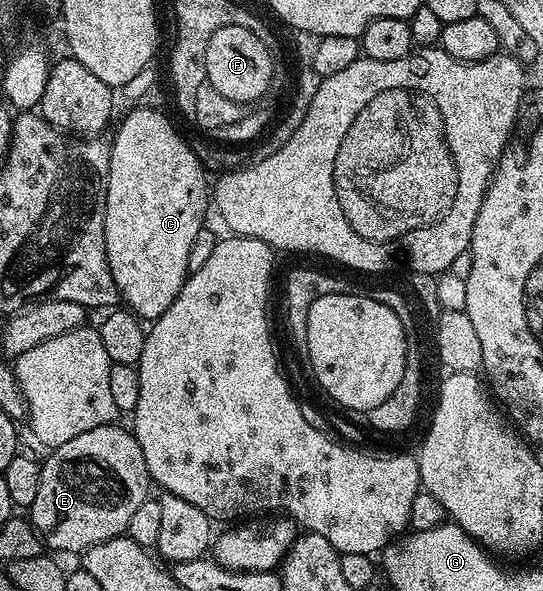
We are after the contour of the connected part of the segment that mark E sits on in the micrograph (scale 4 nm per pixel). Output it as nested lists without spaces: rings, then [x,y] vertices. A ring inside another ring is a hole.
[[[120,424],[90,428],[90,432],[82,432],[78,436],[74,436],[74,440],[66,440],[66,444],[55,447],[49,454],[52,455],[50,455],[48,459],[43,459],[40,468],[38,496],[34,496],[34,504],[30,508],[30,521],[32,527],[40,533],[40,539],[43,540],[45,547],[47,547],[49,551],[65,550],[68,554],[77,553],[76,555],[79,555],[94,544],[102,544],[102,540],[121,537],[128,529],[130,516],[134,516],[135,510],[150,496],[150,490],[148,490],[148,486],[150,487],[150,479],[148,476],[148,469],[146,468],[146,456],[142,456],[142,448],[138,444],[135,433],[128,428],[123,430]]]

